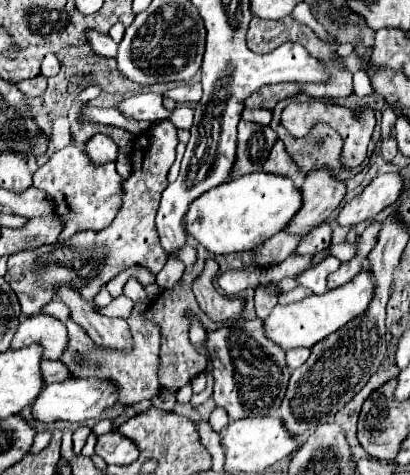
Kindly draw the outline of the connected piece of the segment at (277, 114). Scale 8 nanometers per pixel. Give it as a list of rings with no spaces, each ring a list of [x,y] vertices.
[[[287,98],[280,101],[275,106],[275,111],[273,111],[273,121],[271,121],[271,129],[277,131],[279,139],[285,143],[285,149],[287,149],[289,157],[297,163],[299,171],[303,171],[303,173],[307,175],[307,173],[311,173],[311,171],[315,171],[315,169],[319,169],[319,167],[325,167],[325,169],[330,171],[336,179],[345,182],[361,172],[367,166],[363,164],[355,169],[345,169],[342,167],[341,163],[339,163],[339,157],[341,157],[341,149],[343,149],[343,139],[341,139],[339,133],[335,133],[335,129],[331,129],[331,127],[325,125],[325,123],[317,123],[317,125],[311,129],[311,133],[309,133],[307,137],[303,137],[303,139],[297,139],[297,137],[289,135],[289,133],[285,131],[285,127],[281,125],[281,113],[290,102],[291,98]]]

